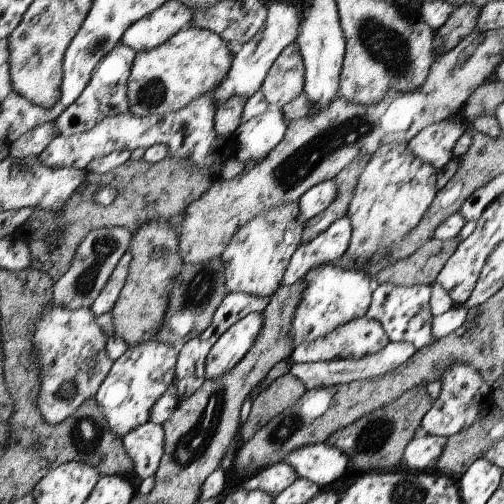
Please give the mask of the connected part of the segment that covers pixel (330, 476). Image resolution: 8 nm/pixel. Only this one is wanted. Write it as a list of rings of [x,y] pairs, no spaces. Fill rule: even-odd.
[[[325,442],[298,448],[285,456],[283,462],[290,464],[298,477],[311,480],[320,488],[352,472],[349,454]]]

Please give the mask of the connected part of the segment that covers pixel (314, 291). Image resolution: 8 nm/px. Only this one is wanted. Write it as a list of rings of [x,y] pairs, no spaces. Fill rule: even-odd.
[[[334,262],[312,268],[302,280],[306,282],[306,292],[293,322],[295,347],[300,343],[324,339],[351,320],[364,318],[373,304],[374,281],[365,271],[346,270]]]

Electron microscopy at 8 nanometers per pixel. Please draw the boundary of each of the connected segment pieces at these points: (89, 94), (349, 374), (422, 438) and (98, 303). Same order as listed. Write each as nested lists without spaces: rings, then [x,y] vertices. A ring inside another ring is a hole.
[[[121,42],[116,45],[116,48],[106,54],[97,64],[96,70],[92,74],[89,86],[82,91],[77,102],[68,108],[54,121],[58,124],[58,132],[62,136],[70,136],[73,134],[80,134],[81,132],[88,132],[92,130],[98,122],[102,122],[104,118],[111,116],[118,116],[119,114],[130,113],[130,104],[128,104],[128,76],[130,76],[130,69],[134,58],[136,58],[136,51]]]
[[[388,342],[388,344],[372,356],[366,355],[360,360],[333,360],[330,362],[306,362],[306,363],[290,363],[289,371],[302,381],[307,391],[314,392],[321,387],[338,386],[352,383],[354,380],[371,379],[375,376],[382,376],[387,372],[398,368],[400,364],[406,362],[415,352],[417,348],[409,342]]]
[[[419,429],[406,446],[402,460],[406,462],[410,470],[418,473],[442,456],[446,442],[448,440],[444,437],[428,435]]]
[[[130,251],[125,252],[124,256],[120,258],[116,268],[112,271],[106,286],[100,292],[100,296],[96,298],[91,309],[96,316],[110,312],[116,304],[116,300],[124,288],[126,277],[128,276],[130,261],[132,260],[132,253]]]

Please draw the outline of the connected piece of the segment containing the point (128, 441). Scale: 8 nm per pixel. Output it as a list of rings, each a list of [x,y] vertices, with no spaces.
[[[149,420],[136,431],[121,438],[121,442],[134,462],[134,476],[143,481],[154,476],[164,456],[165,432],[163,425]]]

